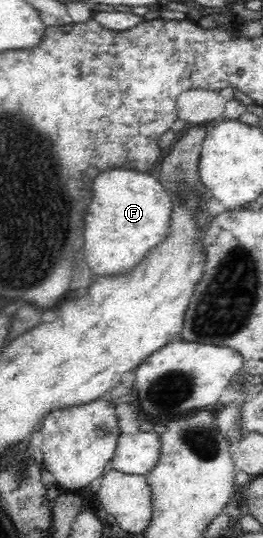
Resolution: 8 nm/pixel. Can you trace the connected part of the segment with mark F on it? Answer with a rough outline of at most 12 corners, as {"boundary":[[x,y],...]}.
{"boundary":[[153,172],[94,180],[84,256],[95,277],[132,272],[170,236]]}

